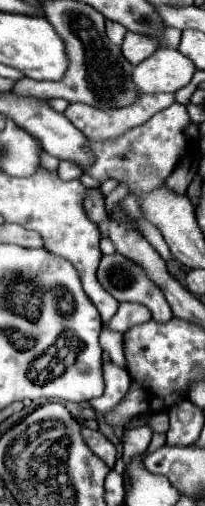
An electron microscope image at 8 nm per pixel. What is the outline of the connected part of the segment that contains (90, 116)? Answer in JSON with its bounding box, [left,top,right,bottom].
[63,93,175,141]

